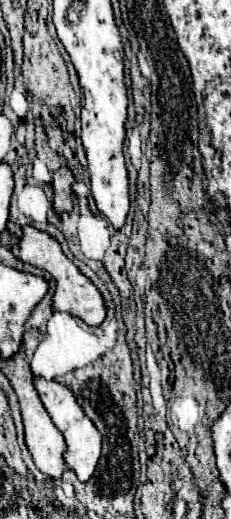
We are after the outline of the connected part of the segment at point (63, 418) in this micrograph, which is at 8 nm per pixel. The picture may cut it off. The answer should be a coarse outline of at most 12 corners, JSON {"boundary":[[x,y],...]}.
{"boundary":[[35,378],[35,390],[65,436],[65,464],[81,482],[101,456],[99,430],[73,392]]}

